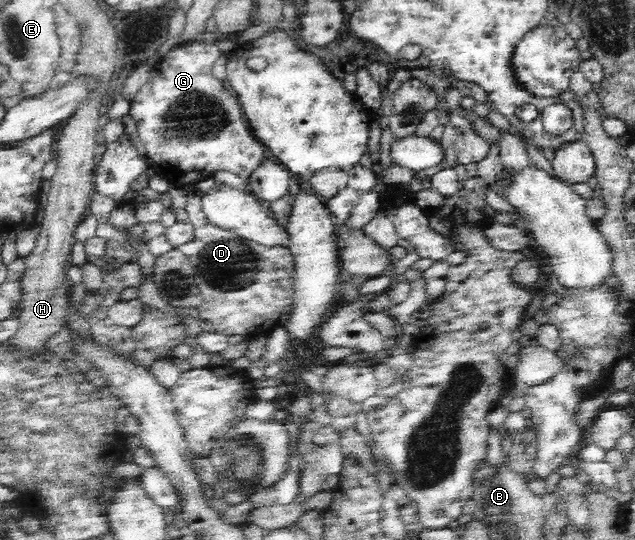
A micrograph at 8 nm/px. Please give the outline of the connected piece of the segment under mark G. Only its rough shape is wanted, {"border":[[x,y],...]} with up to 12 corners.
{"border":[[181,43],[127,119],[171,186],[266,159],[212,73],[225,50]]}

